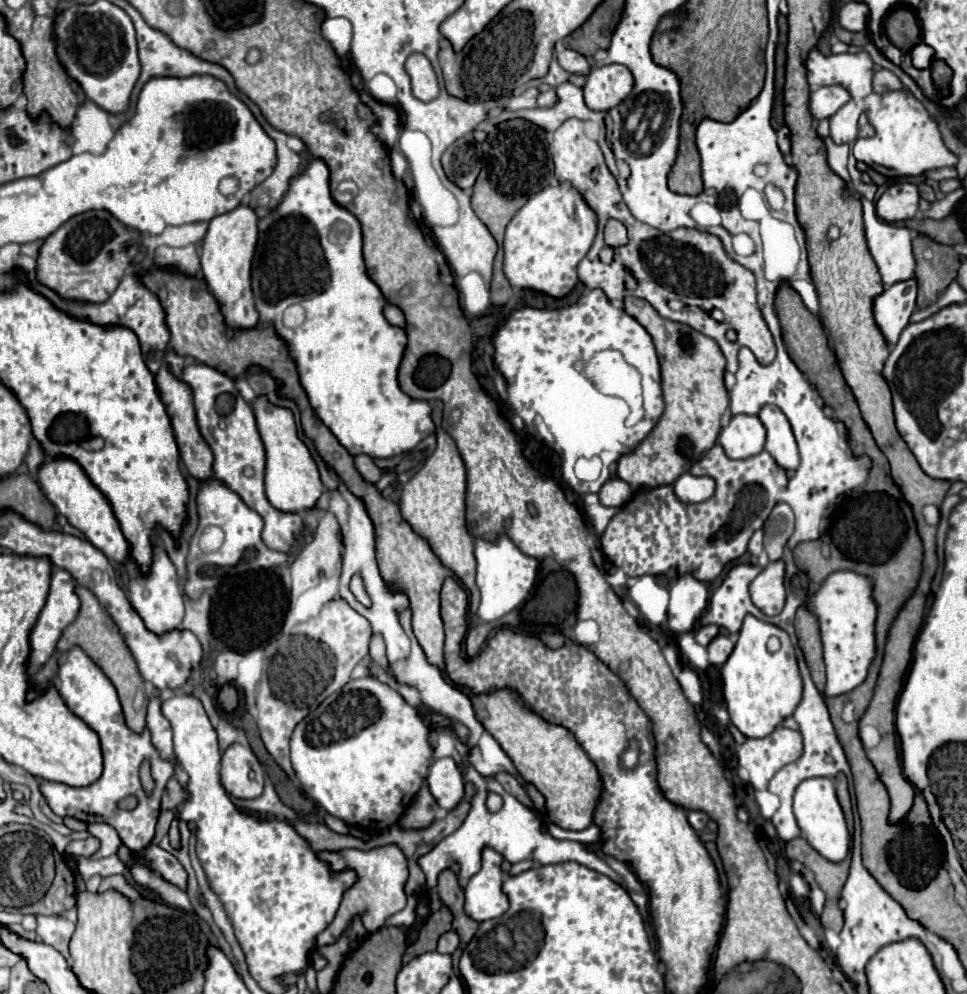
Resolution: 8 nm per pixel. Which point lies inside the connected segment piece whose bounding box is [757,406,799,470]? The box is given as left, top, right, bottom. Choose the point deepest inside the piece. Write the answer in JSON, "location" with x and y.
{"location":[780,443]}

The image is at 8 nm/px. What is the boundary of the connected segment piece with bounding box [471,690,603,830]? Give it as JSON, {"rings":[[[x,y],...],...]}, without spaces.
{"rings":[[[497,690],[493,694],[471,695],[471,702],[477,720],[483,724],[483,728],[499,742],[499,746],[505,750],[505,754],[515,764],[517,772],[525,778],[525,782],[533,784],[543,796],[545,796],[545,818],[551,824],[557,824],[565,830],[585,830],[593,824],[595,808],[601,802],[603,794],[603,780],[595,768],[595,764],[589,760],[585,750],[577,742],[573,742],[573,734],[565,730],[563,726],[555,726],[545,722],[541,716],[533,714],[529,708],[523,706],[523,702],[511,692],[511,690]]]}

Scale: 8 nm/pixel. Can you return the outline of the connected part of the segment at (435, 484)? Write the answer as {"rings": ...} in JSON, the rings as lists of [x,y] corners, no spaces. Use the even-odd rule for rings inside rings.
{"rings":[[[447,432],[437,434],[437,448],[427,458],[423,468],[405,484],[401,492],[401,514],[413,526],[421,538],[425,538],[437,558],[457,574],[471,594],[469,612],[475,614],[479,608],[479,590],[475,586],[475,556],[473,556],[473,536],[467,532],[465,524],[465,464],[461,454]]]}

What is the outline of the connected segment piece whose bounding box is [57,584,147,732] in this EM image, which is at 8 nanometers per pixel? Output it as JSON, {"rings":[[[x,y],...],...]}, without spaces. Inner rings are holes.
{"rings":[[[79,584],[75,588],[75,594],[81,600],[81,608],[79,608],[79,614],[73,620],[73,624],[63,630],[63,634],[61,634],[59,642],[57,642],[57,650],[61,654],[65,654],[69,648],[81,646],[83,652],[105,672],[105,676],[117,688],[117,694],[119,694],[119,700],[121,700],[121,706],[123,706],[123,716],[125,716],[127,726],[133,732],[141,732],[145,728],[147,696],[143,692],[143,678],[141,678],[141,674],[137,670],[135,658],[133,658],[131,650],[127,648],[127,644],[125,644],[125,640],[123,640],[117,624],[111,620],[111,616],[105,612],[105,608],[101,608],[101,604],[95,598],[95,594],[89,588],[79,586]]]}

